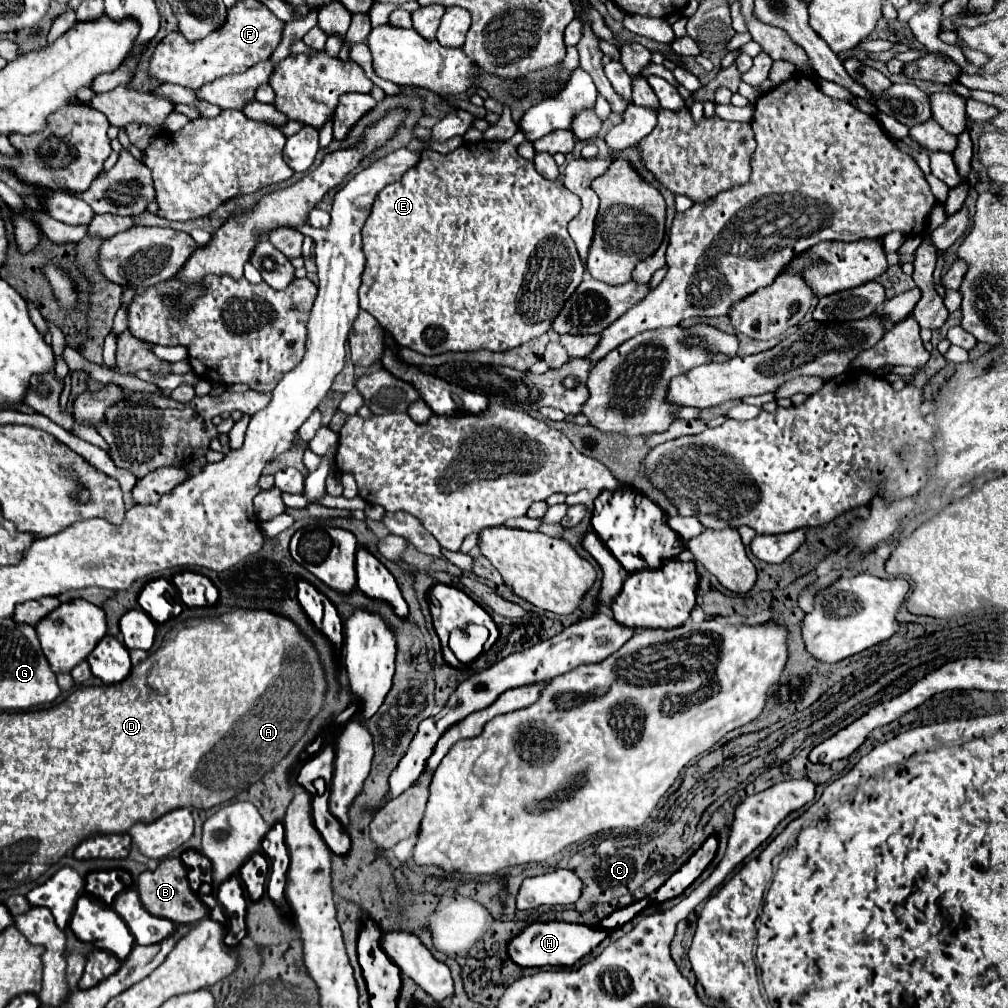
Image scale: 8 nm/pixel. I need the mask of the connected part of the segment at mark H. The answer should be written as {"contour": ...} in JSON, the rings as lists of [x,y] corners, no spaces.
{"contour":[[[534,922],[508,944],[510,958],[520,966],[574,966],[588,956],[610,932],[598,926],[570,922]]]}

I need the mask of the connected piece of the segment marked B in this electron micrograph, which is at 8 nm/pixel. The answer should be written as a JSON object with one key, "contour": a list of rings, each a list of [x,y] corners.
{"contour":[[[166,858],[158,864],[156,870],[142,872],[138,878],[138,894],[140,894],[144,908],[150,914],[168,918],[176,924],[190,924],[190,922],[198,922],[208,916],[208,908],[198,900],[198,896],[194,896],[190,884],[188,884],[186,868],[180,858]]]}

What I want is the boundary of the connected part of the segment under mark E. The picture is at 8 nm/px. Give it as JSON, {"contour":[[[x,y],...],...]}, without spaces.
{"contour":[[[490,140],[466,142],[466,144],[462,144],[460,148],[456,148],[454,152],[450,152],[450,154],[440,154],[440,152],[434,152],[434,150],[422,150],[420,154],[422,154],[422,156],[420,156],[420,162],[418,162],[416,166],[412,166],[398,182],[388,184],[388,186],[378,194],[378,198],[376,198],[376,202],[374,202],[374,206],[372,206],[372,212],[370,212],[370,216],[368,216],[368,220],[366,220],[364,228],[362,228],[362,252],[364,252],[364,256],[366,256],[366,266],[364,266],[364,272],[362,272],[360,308],[368,310],[368,312],[380,322],[380,326],[382,326],[392,338],[396,338],[396,342],[398,342],[400,346],[412,348],[412,350],[416,350],[416,352],[420,352],[420,354],[428,354],[428,356],[442,354],[442,352],[456,352],[456,350],[460,350],[460,352],[466,352],[466,350],[482,350],[482,348],[494,350],[494,352],[504,352],[504,350],[516,348],[516,346],[520,346],[520,344],[524,344],[524,342],[528,342],[528,340],[532,340],[532,338],[536,338],[536,336],[540,336],[540,334],[546,334],[546,332],[552,328],[552,322],[556,320],[556,316],[558,316],[558,312],[562,310],[564,302],[566,302],[566,300],[572,296],[572,292],[580,286],[582,276],[584,276],[584,272],[586,272],[586,268],[582,266],[580,256],[578,256],[578,252],[576,252],[576,244],[574,244],[574,240],[570,238],[570,234],[568,234],[568,230],[566,230],[568,222],[580,212],[580,200],[578,200],[578,196],[576,196],[574,192],[570,192],[570,190],[562,184],[562,180],[548,180],[548,178],[540,176],[540,174],[536,172],[534,164],[532,164],[530,160],[524,160],[524,158],[516,152],[516,146],[510,144],[510,140],[508,140],[508,142],[496,142],[496,140],[494,140],[494,142],[490,142]]]}

